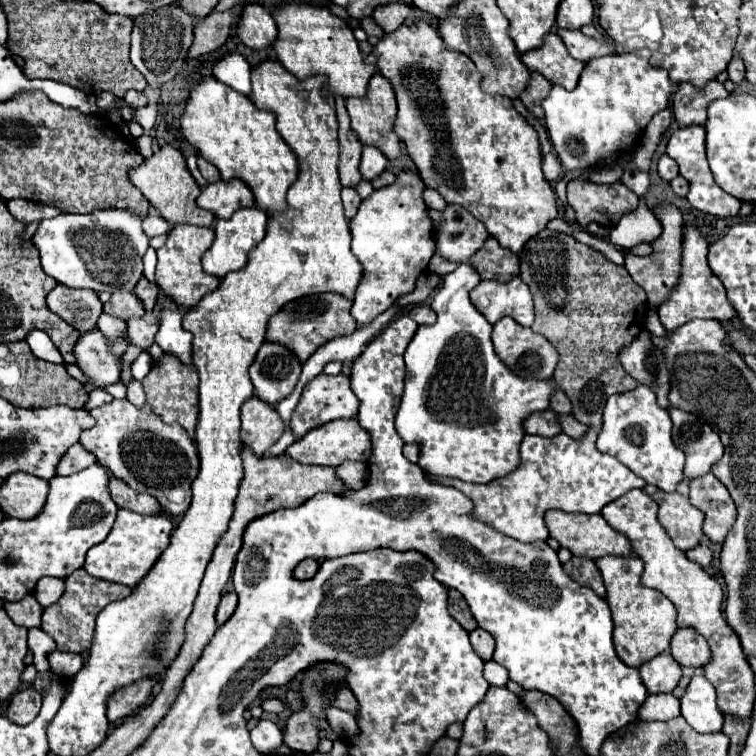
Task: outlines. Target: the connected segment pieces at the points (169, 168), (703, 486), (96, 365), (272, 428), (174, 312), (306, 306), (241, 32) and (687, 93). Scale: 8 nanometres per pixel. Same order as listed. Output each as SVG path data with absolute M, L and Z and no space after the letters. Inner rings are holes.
M163 145L157 153L153 153L149 159L145 159L139 167L129 171L129 179L133 185L149 199L149 203L161 213L163 219L167 219L171 225L189 223L189 225L213 225L215 215L197 207L195 199L199 197L201 189L193 175L189 175L189 169L185 167L185 157L179 149L173 145Z
M713 473L691 479L689 489L691 503L705 513L703 533L709 541L723 543L737 519L737 509L729 491L717 481Z
M93 329L81 335L79 343L75 345L75 357L77 357L79 369L87 377L91 377L97 387L103 389L105 385L119 381L117 355L123 355L125 349L127 349L125 341L107 345L101 331Z
M255 395L241 405L241 441L251 447L257 457L263 457L267 449L283 435L283 431L285 423L281 423L281 415L277 415L277 409L273 405L257 399Z
M163 299L163 311L161 311L161 325L155 335L155 343L165 351L179 357L185 365L191 365L191 333L183 331L181 317L185 311L181 311L175 303Z
M321 293L321 295L309 295L301 297L289 305L283 307L277 315L269 319L269 329L267 329L267 341L283 343L287 349L291 349L301 363L307 361L313 351L321 345L325 345L329 339L349 335L355 331L357 323L351 317L351 299L345 299L345 295L337 293Z
M249 3L237 23L237 37L251 49L265 49L277 39L277 25L267 9Z
M709 81L705 87L693 87L691 83L679 83L673 95L673 115L679 125L693 125L707 121L707 107L713 99L727 97L729 93L719 81Z

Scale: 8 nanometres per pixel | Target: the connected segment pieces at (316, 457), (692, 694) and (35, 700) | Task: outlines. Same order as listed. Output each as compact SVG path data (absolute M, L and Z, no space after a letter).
M335 419L319 429L311 429L303 439L295 441L285 451L289 457L311 463L311 465L331 465L339 467L343 461L367 461L371 455L371 435L357 423L357 419Z
M693 675L680 698L681 715L698 733L714 733L723 727L723 715L715 703L715 689L703 675Z
M25 687L19 693L13 695L9 709L7 709L7 719L11 719L17 725L27 725L31 723L39 709L41 709L41 693L35 691L33 687Z

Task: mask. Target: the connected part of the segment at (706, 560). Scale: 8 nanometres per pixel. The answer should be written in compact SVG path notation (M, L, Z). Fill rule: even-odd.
M699 543L699 545L697 545L697 547L693 547L691 551L687 551L687 557L689 557L691 561L699 563L701 567L707 567L707 565L711 563L711 559L713 559L711 549L707 547L707 543Z

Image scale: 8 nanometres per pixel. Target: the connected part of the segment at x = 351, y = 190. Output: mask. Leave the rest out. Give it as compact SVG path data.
M347 187L341 191L341 197L343 197L343 205L345 205L345 217L347 219L353 219L353 215L357 213L357 207L361 203L361 197L357 195L355 187Z

